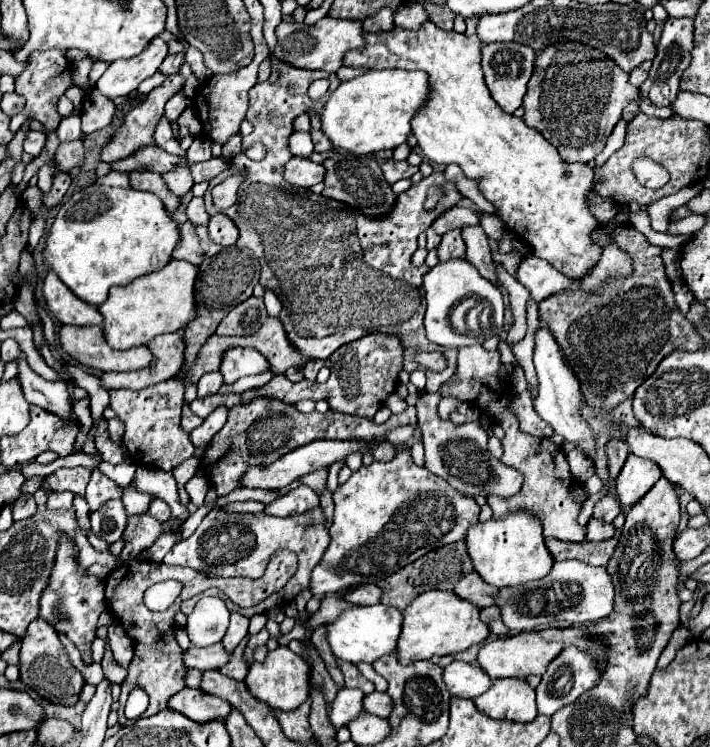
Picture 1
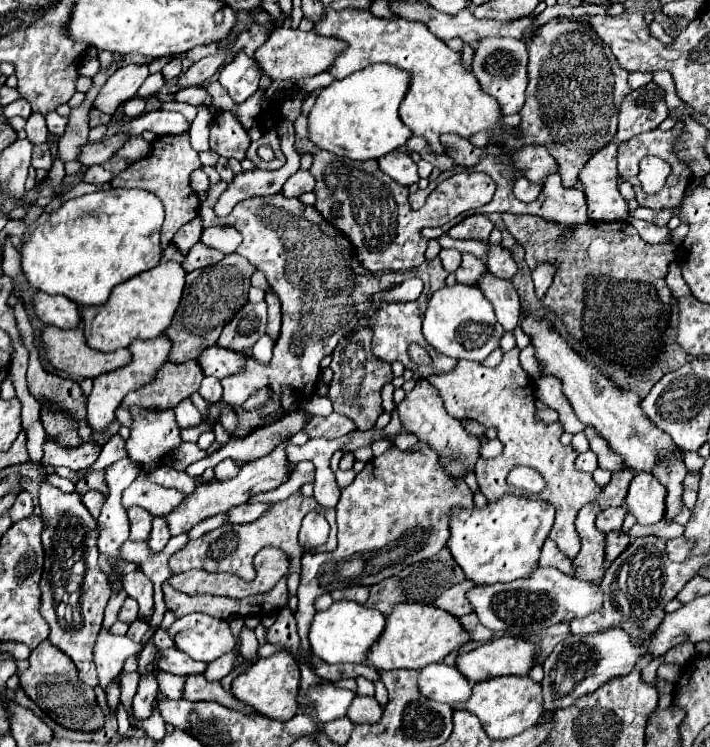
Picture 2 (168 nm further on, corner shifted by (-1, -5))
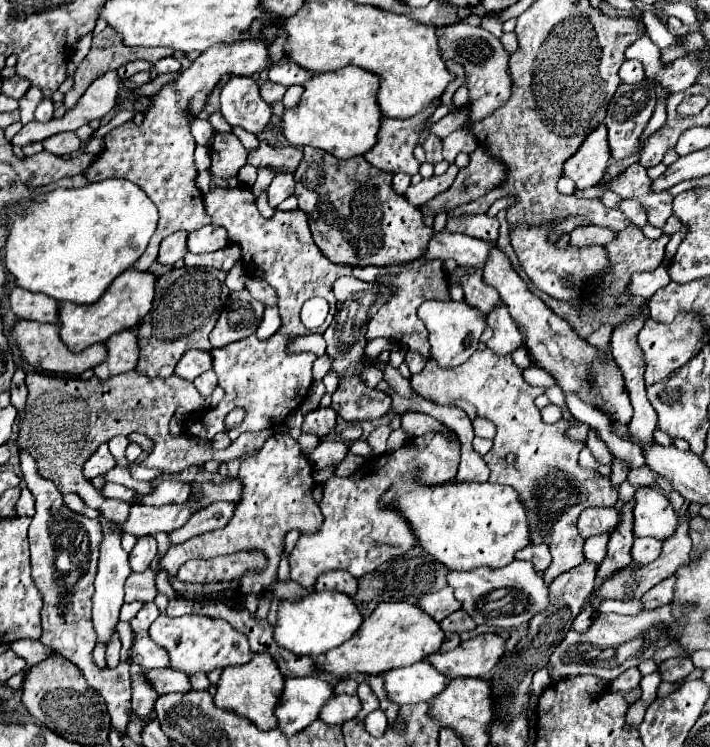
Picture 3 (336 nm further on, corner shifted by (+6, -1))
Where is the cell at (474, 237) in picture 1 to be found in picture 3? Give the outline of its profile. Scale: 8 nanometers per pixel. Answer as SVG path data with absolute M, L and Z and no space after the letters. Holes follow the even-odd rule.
M497 305L487 315L487 325L493 329L493 337L487 341L487 347L497 351L499 355L513 353L519 345L523 345L521 333L517 331L513 319L505 305Z

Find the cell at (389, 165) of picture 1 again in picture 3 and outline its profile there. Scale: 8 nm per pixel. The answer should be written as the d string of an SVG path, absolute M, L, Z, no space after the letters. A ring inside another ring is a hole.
M425 111L425 115L419 115L417 119L387 119L383 117L379 141L369 155L365 155L367 163L373 167L387 171L387 173L405 173L405 175L417 175L419 163L413 157L413 149L417 145L417 125L423 123L431 111Z

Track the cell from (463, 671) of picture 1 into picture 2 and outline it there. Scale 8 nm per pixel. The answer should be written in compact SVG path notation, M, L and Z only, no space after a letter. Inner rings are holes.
M432 663L422 667L418 673L418 687L420 693L424 693L424 697L448 705L466 701L472 693L470 681L464 675L460 675L460 671L444 663Z

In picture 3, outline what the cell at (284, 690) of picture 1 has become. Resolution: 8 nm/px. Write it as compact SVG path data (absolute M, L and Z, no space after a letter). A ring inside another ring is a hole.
M255 653L249 663L223 669L213 701L215 701L217 707L233 709L239 715L247 717L249 721L253 721L259 729L269 731L269 729L277 727L275 707L279 703L279 697L281 697L281 691L283 691L283 683L285 683L285 677L281 675L275 659L269 657L267 653Z

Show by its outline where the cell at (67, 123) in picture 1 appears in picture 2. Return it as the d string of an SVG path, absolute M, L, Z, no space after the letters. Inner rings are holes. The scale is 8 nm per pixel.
M50 111L50 113L46 115L46 127L48 127L48 131L50 131L52 135L56 135L56 137L64 135L64 129L66 129L66 121L68 121L68 119L60 117L56 111Z

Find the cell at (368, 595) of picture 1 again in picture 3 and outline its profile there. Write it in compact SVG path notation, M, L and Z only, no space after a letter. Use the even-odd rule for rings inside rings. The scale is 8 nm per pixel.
M331 571L331 573L321 575L321 579L315 585L315 591L331 591L331 589L341 591L349 597L355 597L355 593L359 589L359 583L353 575L349 575L345 571Z

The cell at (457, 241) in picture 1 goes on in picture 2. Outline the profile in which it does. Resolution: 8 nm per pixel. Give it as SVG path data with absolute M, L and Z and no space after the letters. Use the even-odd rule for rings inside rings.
M464 253L462 255L462 265L456 271L456 281L464 283L464 285L478 287L480 275L484 275L484 271L486 271L486 265L478 257L474 257L470 253Z

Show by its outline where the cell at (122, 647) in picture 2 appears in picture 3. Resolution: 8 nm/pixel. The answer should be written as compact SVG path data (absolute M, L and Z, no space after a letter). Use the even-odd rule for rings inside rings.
M119 531L105 533L99 551L101 551L101 557L99 557L99 571L95 577L95 595L93 595L93 627L97 633L97 641L107 645L115 633L117 615L123 605L123 583L125 583L127 575L131 573L131 569L129 569L127 553L121 547L121 533Z

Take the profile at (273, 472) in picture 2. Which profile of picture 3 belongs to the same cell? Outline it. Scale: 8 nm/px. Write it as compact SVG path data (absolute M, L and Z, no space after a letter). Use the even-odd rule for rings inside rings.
M191 493L185 503L169 503L169 505L133 505L131 513L121 527L125 533L131 533L135 537L139 535L155 535L159 531L175 531L183 527L193 511L193 505L197 503L197 495Z

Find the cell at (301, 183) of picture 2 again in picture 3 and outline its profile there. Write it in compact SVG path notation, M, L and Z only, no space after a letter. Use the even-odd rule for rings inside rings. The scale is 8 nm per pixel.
M279 173L275 175L275 179L269 185L269 205L275 209L281 201L285 201L287 197L293 195L295 189L295 177L293 173Z

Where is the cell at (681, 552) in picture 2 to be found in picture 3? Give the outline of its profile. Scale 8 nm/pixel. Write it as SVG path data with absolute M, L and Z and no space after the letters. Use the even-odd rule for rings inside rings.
M637 537L631 549L631 555L639 565L647 565L661 555L661 547L663 547L663 541L657 537Z

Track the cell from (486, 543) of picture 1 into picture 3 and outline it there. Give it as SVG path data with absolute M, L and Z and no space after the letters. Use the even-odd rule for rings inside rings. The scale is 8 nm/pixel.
M405 475L383 495L383 503L397 507L417 531L419 545L451 571L505 567L519 549L531 543L525 507L509 485L447 483L443 487L425 487L415 481L415 475Z

